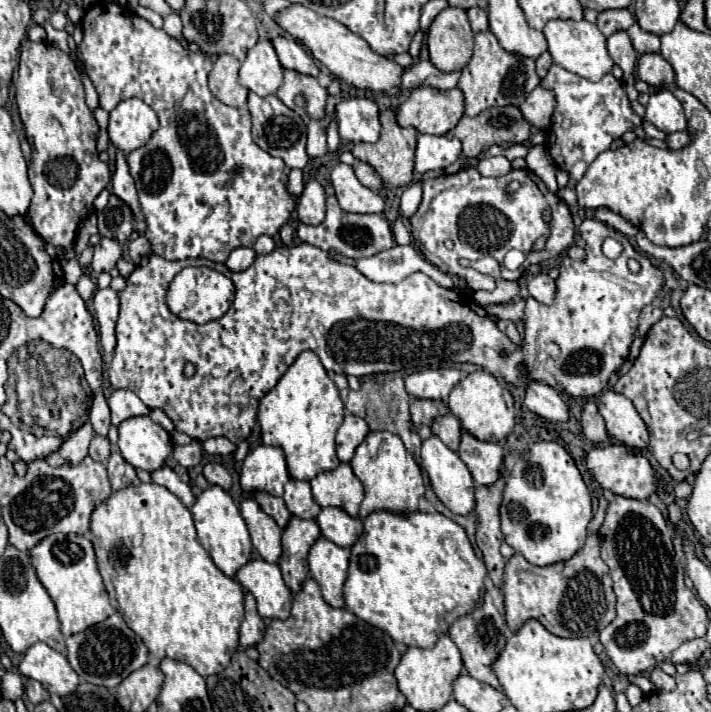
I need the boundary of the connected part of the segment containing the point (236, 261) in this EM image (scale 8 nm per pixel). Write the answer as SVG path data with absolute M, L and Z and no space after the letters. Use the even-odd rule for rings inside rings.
M237 247L231 251L229 259L227 259L227 267L231 271L243 271L245 267L249 267L255 261L255 251L251 247Z

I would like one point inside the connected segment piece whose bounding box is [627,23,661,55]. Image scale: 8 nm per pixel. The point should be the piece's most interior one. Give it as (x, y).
(643, 42)

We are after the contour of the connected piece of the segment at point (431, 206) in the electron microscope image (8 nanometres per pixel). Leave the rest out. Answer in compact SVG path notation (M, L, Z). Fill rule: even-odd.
M467 167L455 175L443 174L423 181L421 205L410 219L410 225L411 235L420 245L425 259L441 271L457 275L475 291L495 289L493 277L481 275L471 267L471 263L483 257L497 259L501 265L501 275L505 279L519 279L527 265L555 261L575 243L575 223L567 203L551 193L547 185L529 169L513 169L505 177L483 177L475 167ZM513 179L521 183L521 189L511 199L507 199L503 189ZM545 209L551 211L551 221L543 219ZM539 237L547 237L547 243L537 251L533 249L533 245ZM511 249L519 249L527 257L517 271L509 271L503 267L503 257ZM463 259L469 263L463 263Z

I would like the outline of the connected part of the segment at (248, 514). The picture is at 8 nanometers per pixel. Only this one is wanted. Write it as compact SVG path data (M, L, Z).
M249 497L241 503L241 517L245 519L249 533L251 533L251 541L253 547L257 549L257 553L269 561L269 563L277 563L281 557L281 529L277 527L277 523L261 511L259 503Z

